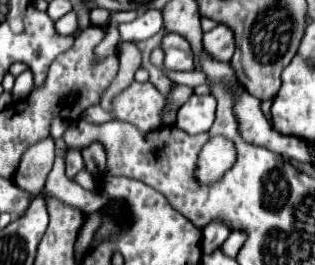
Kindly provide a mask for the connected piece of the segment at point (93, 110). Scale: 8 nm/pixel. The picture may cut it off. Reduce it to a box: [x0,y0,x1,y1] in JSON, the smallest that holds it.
[81,105,115,125]

